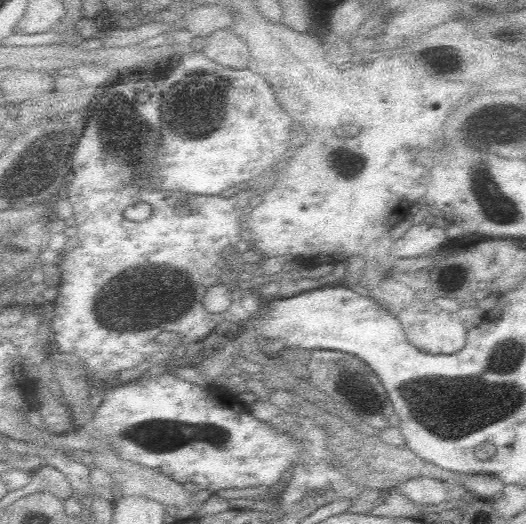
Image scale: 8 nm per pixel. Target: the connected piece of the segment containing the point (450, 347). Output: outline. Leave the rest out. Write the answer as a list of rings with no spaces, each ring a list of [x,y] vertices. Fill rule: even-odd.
[[[410,305],[398,315],[404,323],[406,337],[414,343],[416,349],[424,353],[456,353],[466,343],[466,327],[454,315],[454,325],[450,327],[450,315],[434,305]],[[418,311],[418,313],[416,313]],[[440,311],[440,315],[436,315]]]

